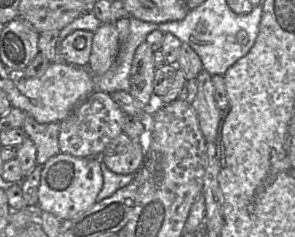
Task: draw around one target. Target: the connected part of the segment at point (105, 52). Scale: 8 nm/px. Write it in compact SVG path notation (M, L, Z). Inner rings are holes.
M101 23L93 35L89 71L95 75L107 72L115 63L119 49L120 42L114 23Z

